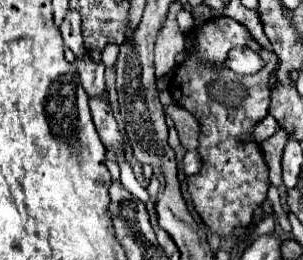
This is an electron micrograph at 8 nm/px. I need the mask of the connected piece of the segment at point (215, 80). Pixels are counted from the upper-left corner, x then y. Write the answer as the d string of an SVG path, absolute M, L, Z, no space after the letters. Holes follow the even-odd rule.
M220 16L210 20L198 32L198 48L188 50L186 62L176 68L174 78L170 80L170 92L174 100L190 110L200 126L200 146L198 152L204 160L202 170L194 176L188 176L188 192L192 196L196 212L218 236L230 238L236 228L244 228L252 222L252 212L256 204L262 204L268 190L268 166L265 164L260 146L252 142L252 128L268 114L270 106L270 88L268 76L274 70L278 58L274 52L268 52L256 44L250 32L236 20ZM234 46L248 46L264 60L260 72L242 76L224 66L228 52ZM216 62L220 70L212 70L210 64Z

